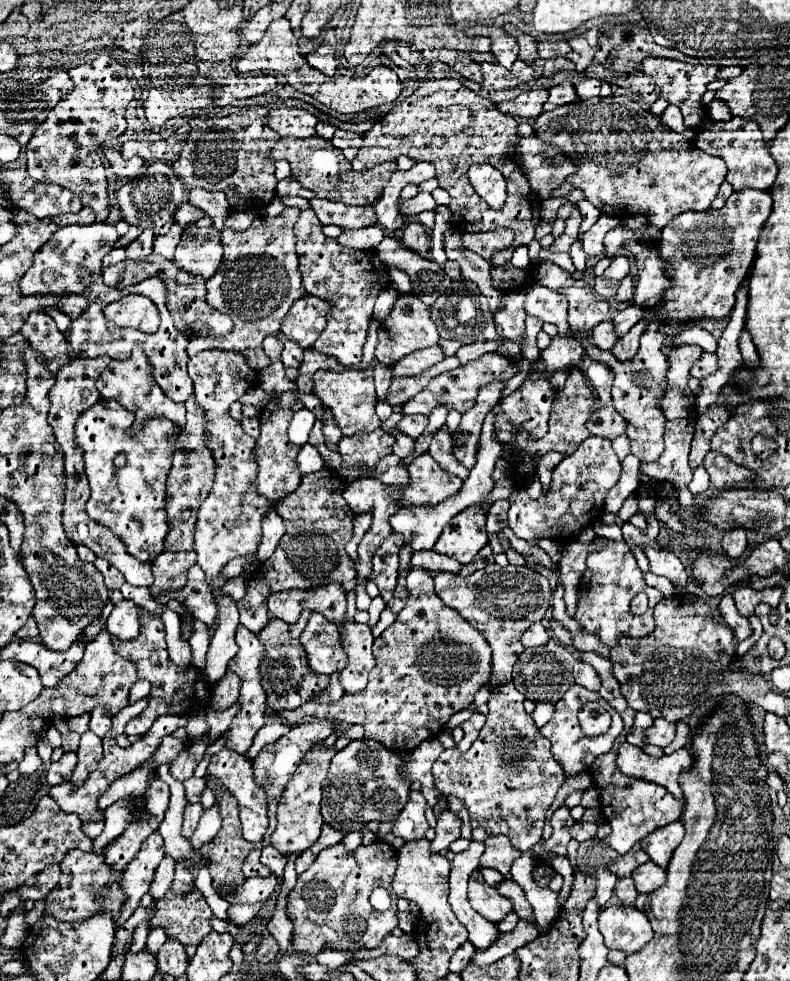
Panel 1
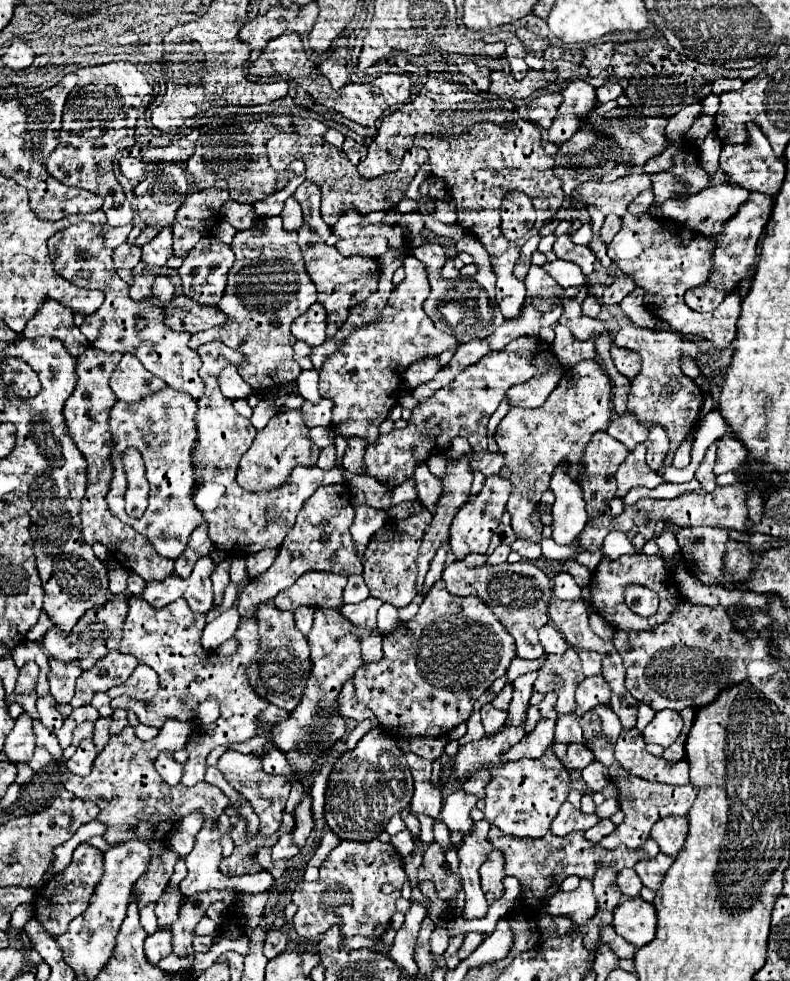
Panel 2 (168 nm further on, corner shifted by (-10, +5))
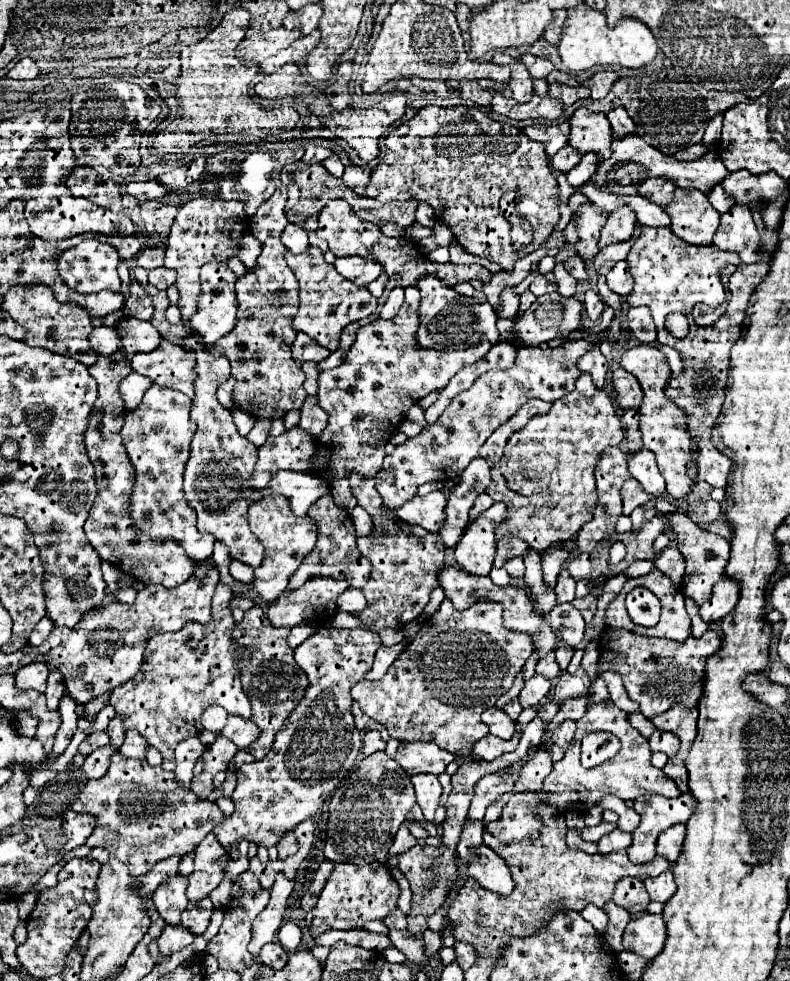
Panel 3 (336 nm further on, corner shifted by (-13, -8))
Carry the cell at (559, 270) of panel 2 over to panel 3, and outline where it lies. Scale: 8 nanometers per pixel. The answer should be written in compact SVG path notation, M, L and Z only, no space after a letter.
M538 274L534 278L534 282L530 284L530 292L534 296L542 296L542 294L548 294L548 292L556 292L556 284L550 284L542 274Z

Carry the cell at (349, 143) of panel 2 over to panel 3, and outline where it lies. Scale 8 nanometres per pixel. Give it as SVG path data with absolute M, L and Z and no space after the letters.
M348 166L344 176L342 176L342 182L352 188L356 194L362 194L364 196L364 190L370 182L370 170L364 170L360 166Z

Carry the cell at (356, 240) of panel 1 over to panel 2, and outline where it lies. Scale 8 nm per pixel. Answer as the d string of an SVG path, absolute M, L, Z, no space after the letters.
M353 237L353 239L339 239L337 245L341 255L363 255L379 259L387 251L387 239L385 237Z

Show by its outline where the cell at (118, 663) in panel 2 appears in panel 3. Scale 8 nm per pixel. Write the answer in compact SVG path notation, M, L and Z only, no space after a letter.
M106 692L106 694L102 694L100 698L94 698L92 702L88 702L88 704L84 704L84 710L86 710L86 714L92 714L92 716L96 716L106 704L108 704L108 696L110 696L110 692Z

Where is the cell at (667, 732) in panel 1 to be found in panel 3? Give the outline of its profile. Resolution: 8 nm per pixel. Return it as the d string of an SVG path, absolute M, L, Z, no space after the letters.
M656 730L650 736L648 742L650 742L650 750L652 752L664 752L668 756L674 756L678 752L678 746L680 746L680 740L674 734L664 734L660 730Z

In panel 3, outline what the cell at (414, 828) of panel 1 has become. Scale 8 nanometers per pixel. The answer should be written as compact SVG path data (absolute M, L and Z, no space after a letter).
M416 774L412 778L412 784L416 788L416 802L420 804L424 818L428 822L434 820L434 812L438 808L438 800L442 794L442 786L438 782L438 776L434 774Z

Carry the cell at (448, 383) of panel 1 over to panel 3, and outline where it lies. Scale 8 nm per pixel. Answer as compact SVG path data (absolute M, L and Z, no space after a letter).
M586 336L578 340L566 340L558 348L542 350L538 346L520 348L516 364L508 370L490 370L482 374L472 388L458 394L446 412L438 418L434 426L426 426L416 438L408 438L404 444L396 446L392 456L384 458L384 468L376 476L376 490L384 498L386 508L398 508L410 498L416 496L418 486L432 480L452 480L458 478L468 462L478 456L480 446L488 436L506 424L524 402L530 398L544 398L554 402L564 394L574 390L576 380L580 378L580 368L576 362L584 352L596 346L596 336Z

